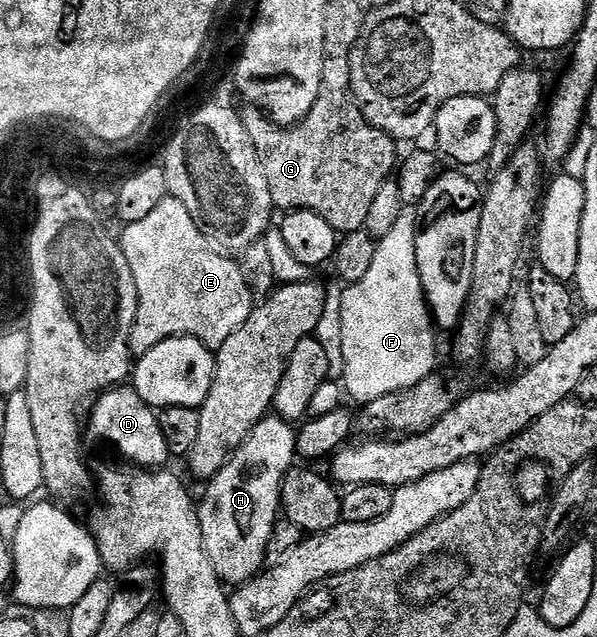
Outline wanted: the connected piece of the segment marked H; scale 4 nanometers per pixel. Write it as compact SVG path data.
M269 413L259 420L255 429L251 429L247 441L243 441L241 448L229 458L227 465L223 465L220 473L208 480L206 487L209 488L205 491L205 500L202 503L200 500L199 512L207 555L223 584L249 583L266 566L267 541L271 541L271 533L281 509L281 486L285 474L295 466L297 458L297 431L294 424L276 413Z

